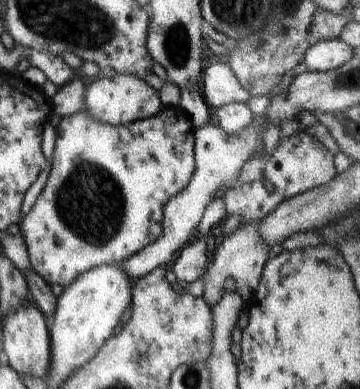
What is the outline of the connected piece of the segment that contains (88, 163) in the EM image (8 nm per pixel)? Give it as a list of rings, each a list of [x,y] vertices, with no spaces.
[[[181,107],[163,108],[159,114],[127,124],[127,126],[111,126],[111,124],[103,124],[95,118],[91,118],[87,111],[72,114],[71,116],[61,117],[61,122],[57,126],[57,140],[55,140],[55,150],[51,161],[51,171],[46,181],[45,187],[37,197],[35,204],[30,211],[22,216],[19,225],[19,235],[25,241],[28,258],[31,268],[35,273],[40,274],[41,278],[47,284],[58,284],[67,288],[76,278],[83,276],[86,272],[93,270],[101,265],[111,266],[111,264],[119,264],[127,258],[131,258],[133,254],[137,254],[139,250],[149,246],[151,242],[159,238],[163,234],[163,212],[164,206],[181,190],[185,190],[193,178],[195,172],[195,155],[194,155],[194,128],[191,124],[191,118],[188,118],[187,112]]]

